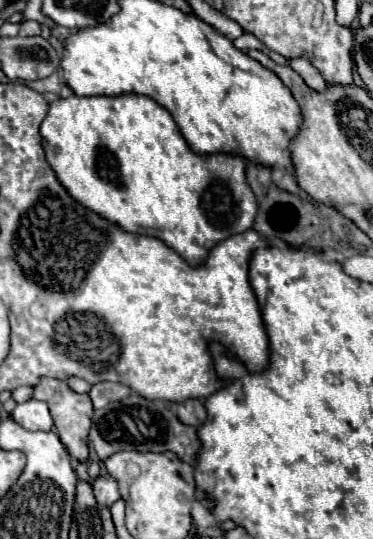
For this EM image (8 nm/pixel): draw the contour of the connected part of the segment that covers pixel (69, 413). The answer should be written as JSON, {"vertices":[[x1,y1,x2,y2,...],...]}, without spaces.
{"vertices":[[44,376,34,386,32,398,42,400,42,402,48,404,52,420,54,420,54,426,58,430,58,436,60,436,62,444,68,448,68,452,70,452,72,458,76,458,80,462,86,462,86,458,88,458,88,430,90,430,90,418,92,418,90,396,88,394,76,394,66,382]]}

